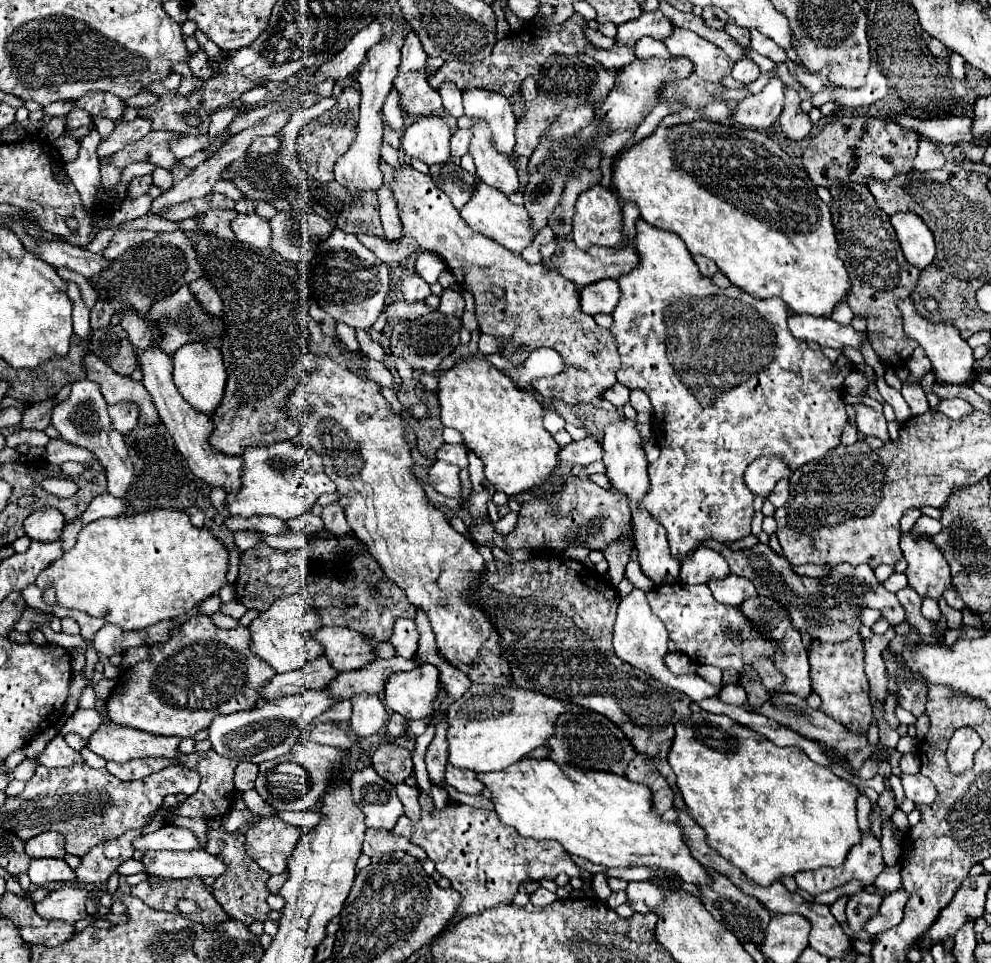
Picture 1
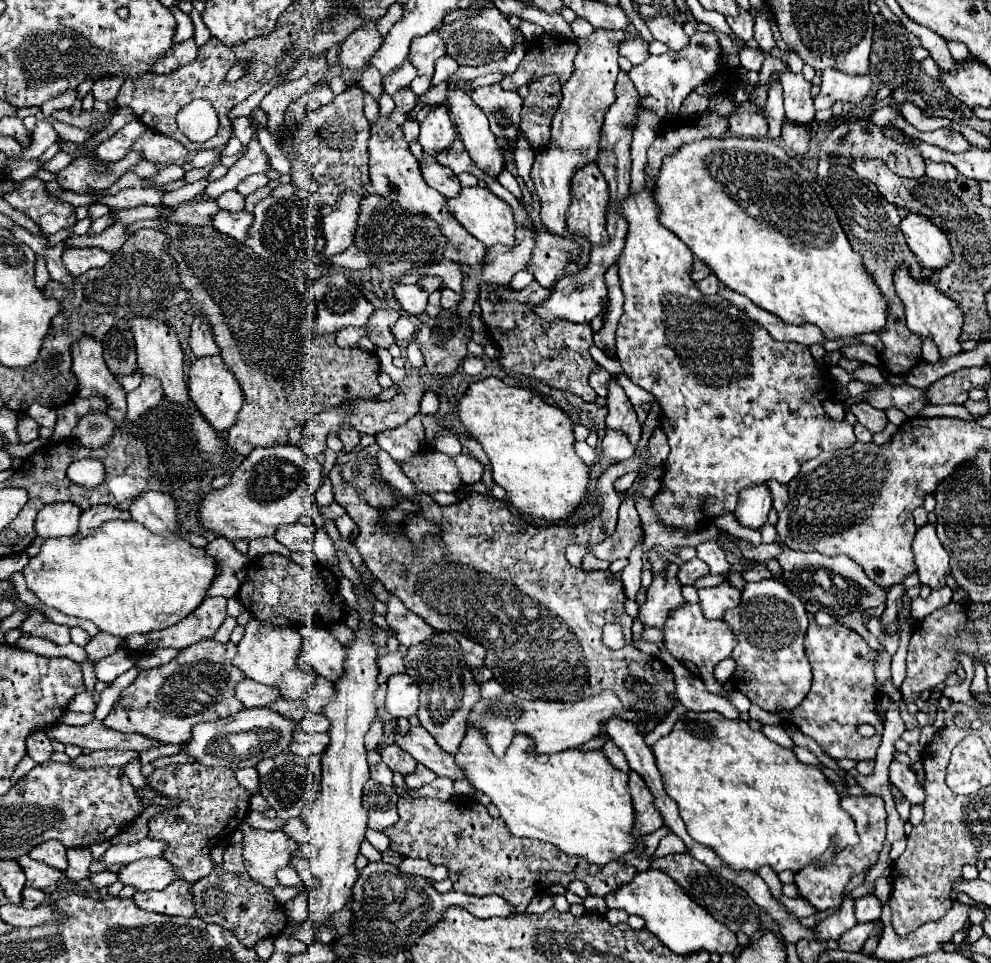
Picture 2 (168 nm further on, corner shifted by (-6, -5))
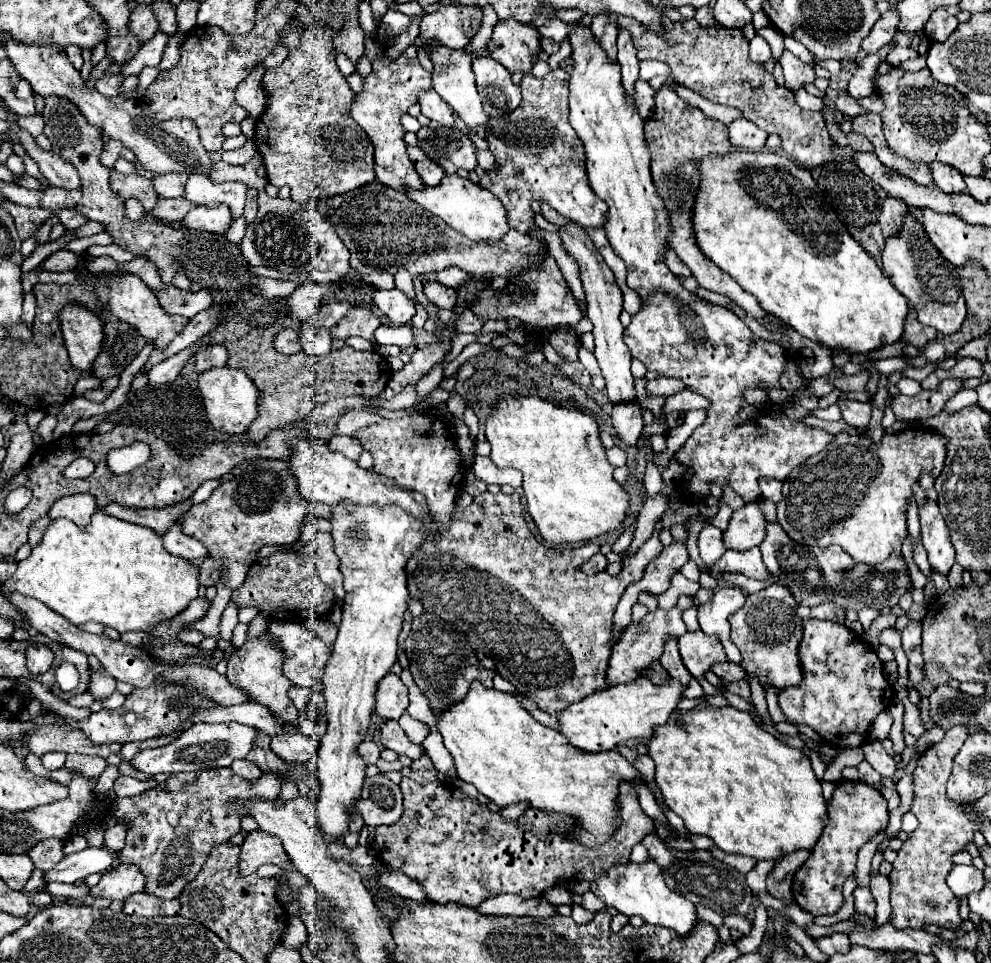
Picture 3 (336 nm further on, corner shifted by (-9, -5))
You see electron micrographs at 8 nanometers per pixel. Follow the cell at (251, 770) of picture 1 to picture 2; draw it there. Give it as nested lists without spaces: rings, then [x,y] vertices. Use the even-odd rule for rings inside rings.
[[[241,768],[241,770],[235,770],[235,778],[237,782],[249,790],[249,792],[257,792],[257,786],[259,786],[259,776],[257,776],[257,770],[255,768]]]

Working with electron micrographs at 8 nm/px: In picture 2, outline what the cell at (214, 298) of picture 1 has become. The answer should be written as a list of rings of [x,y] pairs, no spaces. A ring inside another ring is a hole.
[[[197,316],[191,324],[189,346],[197,358],[219,354],[219,346],[213,340],[213,332],[209,332],[209,324],[205,324],[205,320],[201,320],[201,316]]]

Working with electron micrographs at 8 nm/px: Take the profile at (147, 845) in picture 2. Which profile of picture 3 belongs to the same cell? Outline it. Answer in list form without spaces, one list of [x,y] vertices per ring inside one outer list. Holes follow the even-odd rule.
[[[86,848],[82,852],[66,856],[56,868],[44,872],[48,882],[78,882],[84,880],[88,874],[104,872],[112,868],[114,860],[120,860],[120,852],[112,852],[106,848]]]

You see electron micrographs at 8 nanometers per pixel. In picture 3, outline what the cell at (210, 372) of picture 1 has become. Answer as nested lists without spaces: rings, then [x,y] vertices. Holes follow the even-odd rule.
[[[210,368],[208,372],[202,372],[198,376],[198,390],[204,400],[204,408],[208,414],[208,420],[218,432],[224,434],[242,434],[246,432],[248,424],[258,416],[258,390],[254,382],[246,376],[246,372],[234,370],[234,368]]]

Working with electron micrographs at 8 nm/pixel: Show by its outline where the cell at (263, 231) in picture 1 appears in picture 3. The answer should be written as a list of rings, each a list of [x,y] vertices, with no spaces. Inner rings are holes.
[[[208,202],[204,206],[192,208],[182,222],[194,230],[206,230],[206,232],[222,234],[230,228],[232,212],[230,212],[230,206],[226,206],[226,204]]]

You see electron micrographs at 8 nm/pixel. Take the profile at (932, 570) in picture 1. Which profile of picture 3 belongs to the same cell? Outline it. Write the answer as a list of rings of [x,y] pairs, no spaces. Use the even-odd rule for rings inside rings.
[[[928,500],[926,506],[920,508],[920,524],[922,524],[922,544],[928,552],[928,562],[932,570],[936,570],[942,576],[948,576],[954,564],[954,548],[936,502]]]

